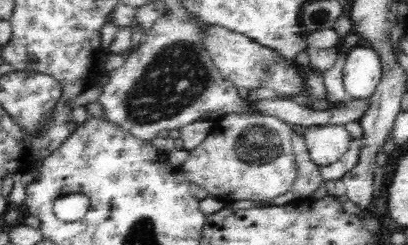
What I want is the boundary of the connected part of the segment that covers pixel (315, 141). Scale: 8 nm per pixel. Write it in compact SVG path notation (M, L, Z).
M311 125L303 129L302 137L301 143L307 144L313 162L320 166L339 161L352 140L343 125Z

